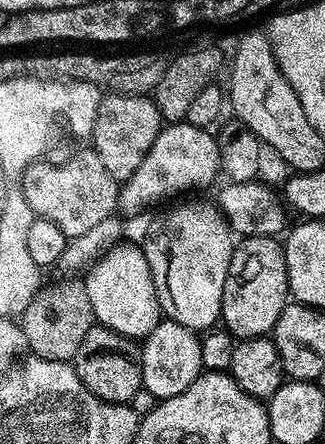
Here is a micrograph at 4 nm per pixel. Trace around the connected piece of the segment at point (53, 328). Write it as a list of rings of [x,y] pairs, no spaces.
[[[76,277],[65,279],[68,279],[65,283],[37,291],[29,307],[18,319],[30,349],[34,349],[38,357],[46,357],[59,363],[75,360],[78,345],[82,345],[86,333],[90,333],[90,329],[96,323],[96,315],[92,311],[90,297],[83,282]]]

